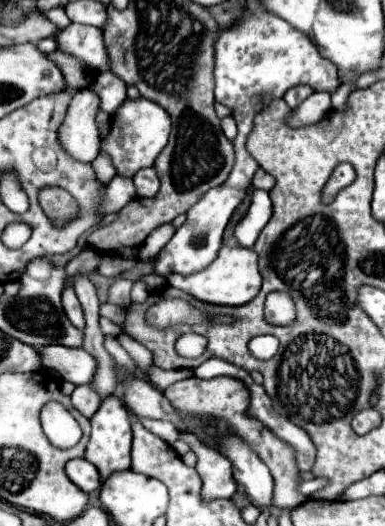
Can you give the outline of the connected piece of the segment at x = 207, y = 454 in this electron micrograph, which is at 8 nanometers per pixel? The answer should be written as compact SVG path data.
M180 435L180 439L186 441L198 457L196 471L204 483L202 497L206 501L220 499L220 497L226 497L226 499L234 497L236 481L230 473L230 463L226 461L226 457L222 457L220 453L214 453L214 449L206 445L200 445L194 435Z

